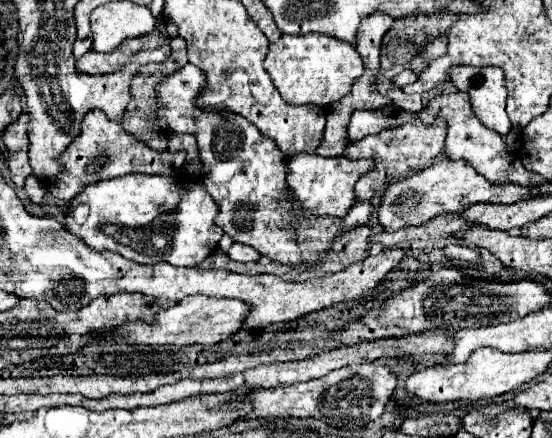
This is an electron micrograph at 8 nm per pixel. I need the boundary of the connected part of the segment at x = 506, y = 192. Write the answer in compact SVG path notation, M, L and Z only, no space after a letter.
M442 158L440 162L434 162L432 166L418 170L408 178L402 178L388 186L382 198L382 206L378 210L378 220L386 232L398 232L400 228L420 226L442 212L464 212L466 208L478 202L512 204L528 200L532 198L532 190L534 188L530 186L518 184L492 184L484 176L480 176L466 160Z

